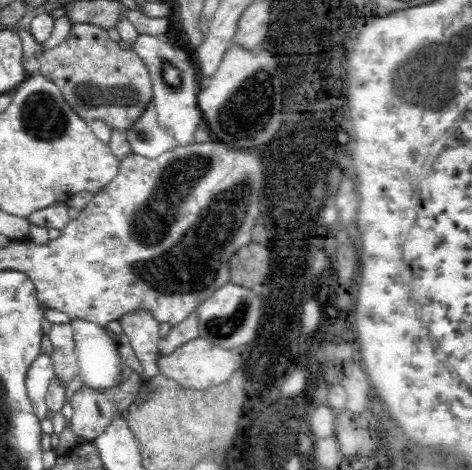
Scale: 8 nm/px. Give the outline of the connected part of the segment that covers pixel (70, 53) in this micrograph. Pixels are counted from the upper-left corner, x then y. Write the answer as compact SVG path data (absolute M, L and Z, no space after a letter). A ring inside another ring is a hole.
M94 24L72 25L68 37L56 47L44 51L37 61L40 63L40 73L59 87L74 113L77 113L88 125L92 125L94 119L101 119L113 130L128 130L141 117L142 111L149 106L150 99L153 99L150 74L137 51L121 49L118 42L110 39L105 28Z

